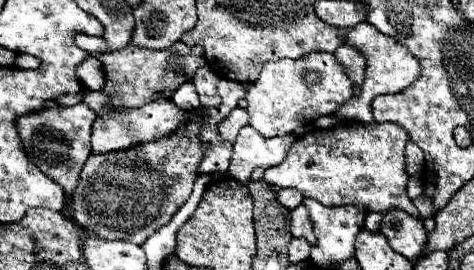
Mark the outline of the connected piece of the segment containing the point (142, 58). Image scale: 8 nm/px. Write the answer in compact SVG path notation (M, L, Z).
M183 42L173 44L169 50L141 50L137 46L127 46L119 52L97 56L105 70L105 88L99 92L87 90L85 104L95 110L95 114L103 112L103 104L111 102L115 106L145 106L159 98L171 98L173 92L189 82L199 66L205 64L203 50L199 46L185 46Z

